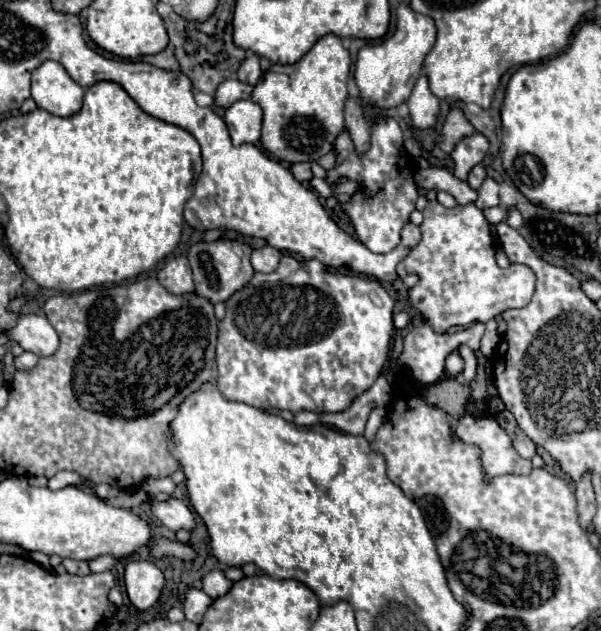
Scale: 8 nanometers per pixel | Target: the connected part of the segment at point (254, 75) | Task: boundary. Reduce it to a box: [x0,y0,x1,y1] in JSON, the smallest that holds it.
[238,55,262,85]

